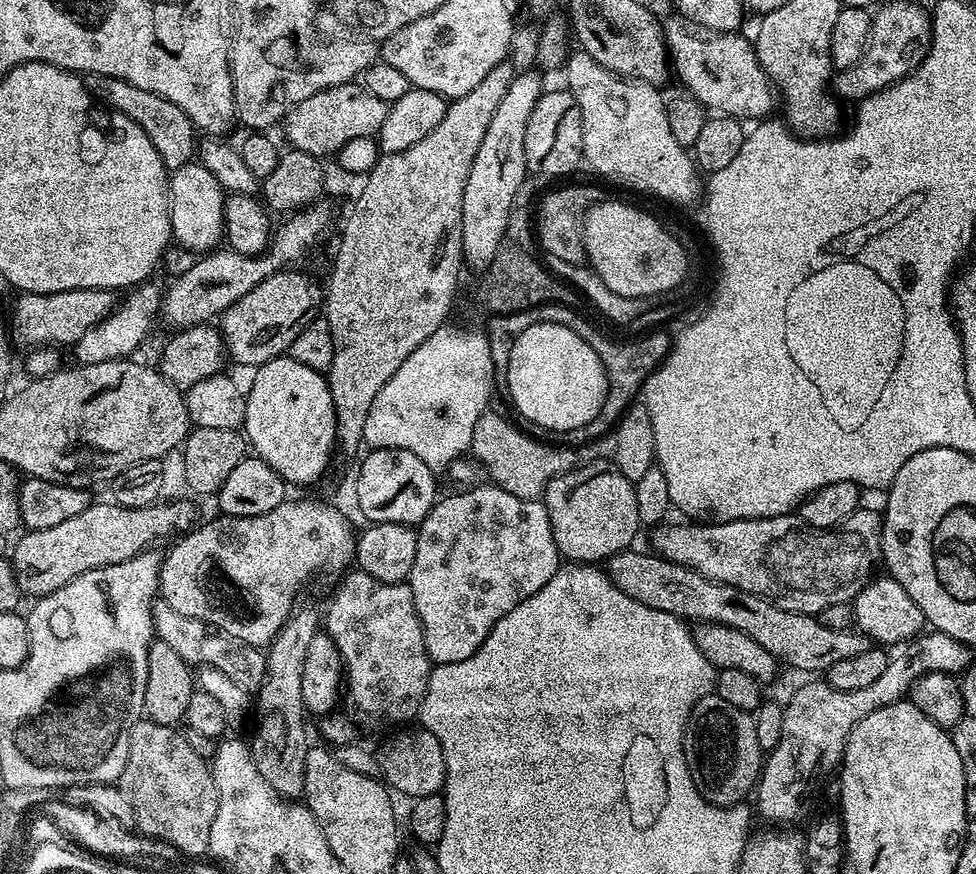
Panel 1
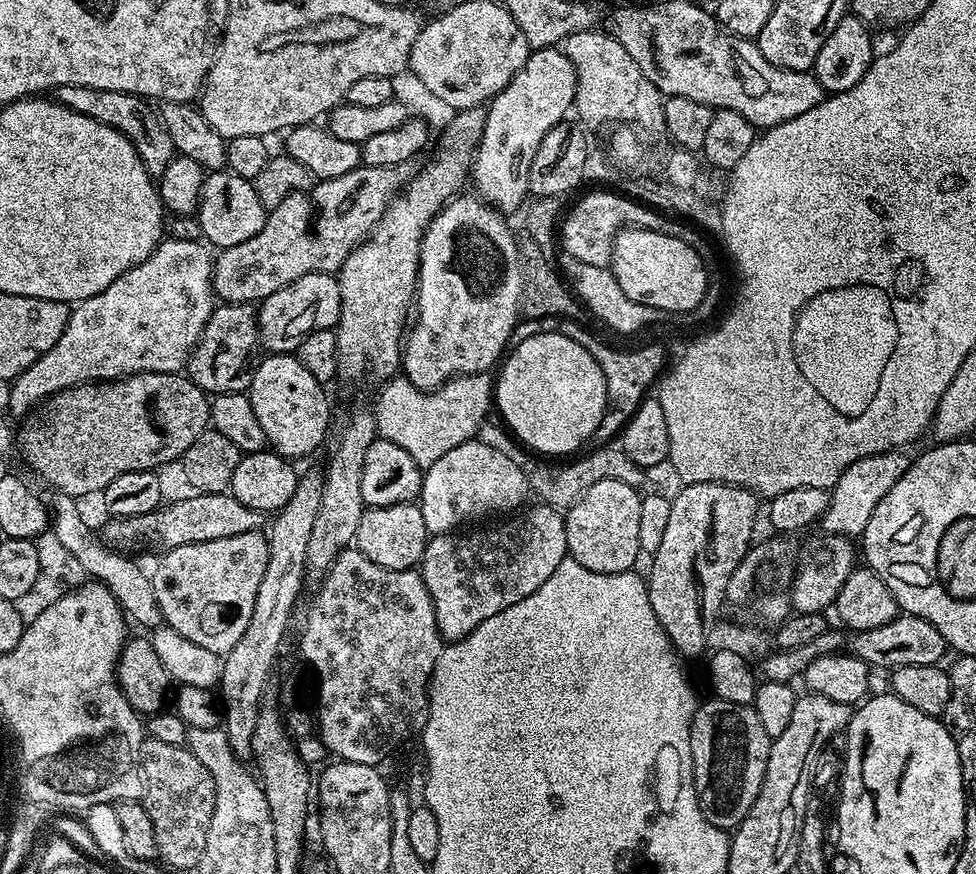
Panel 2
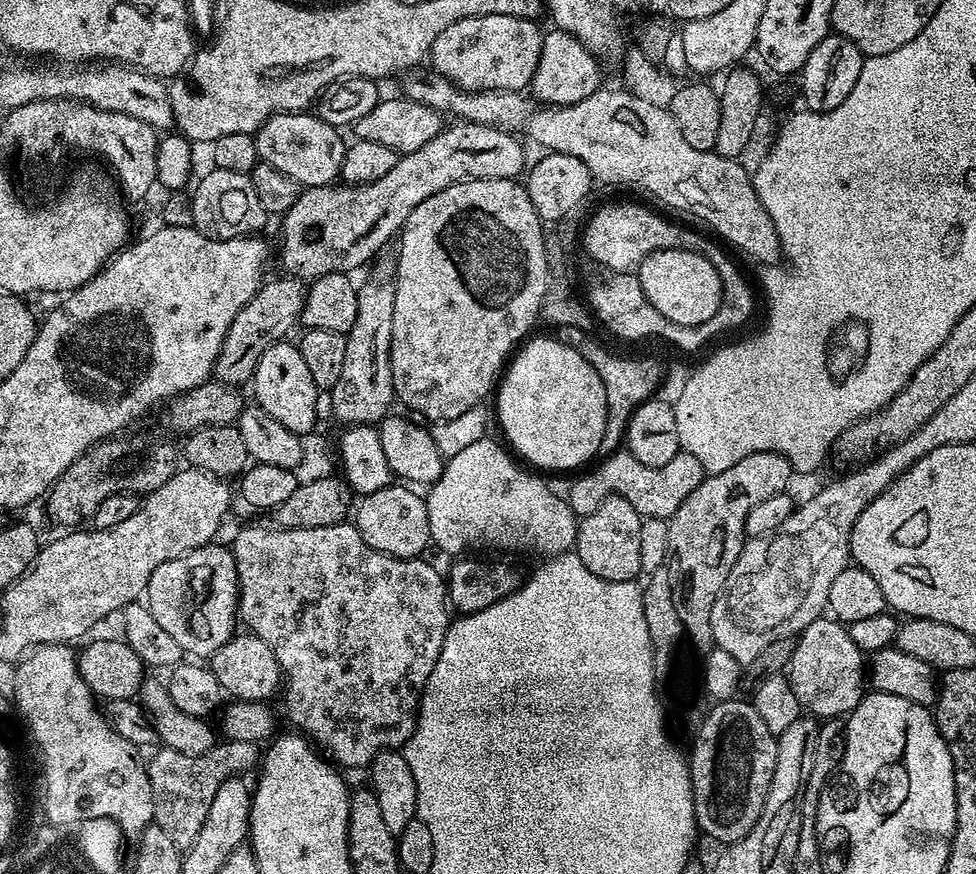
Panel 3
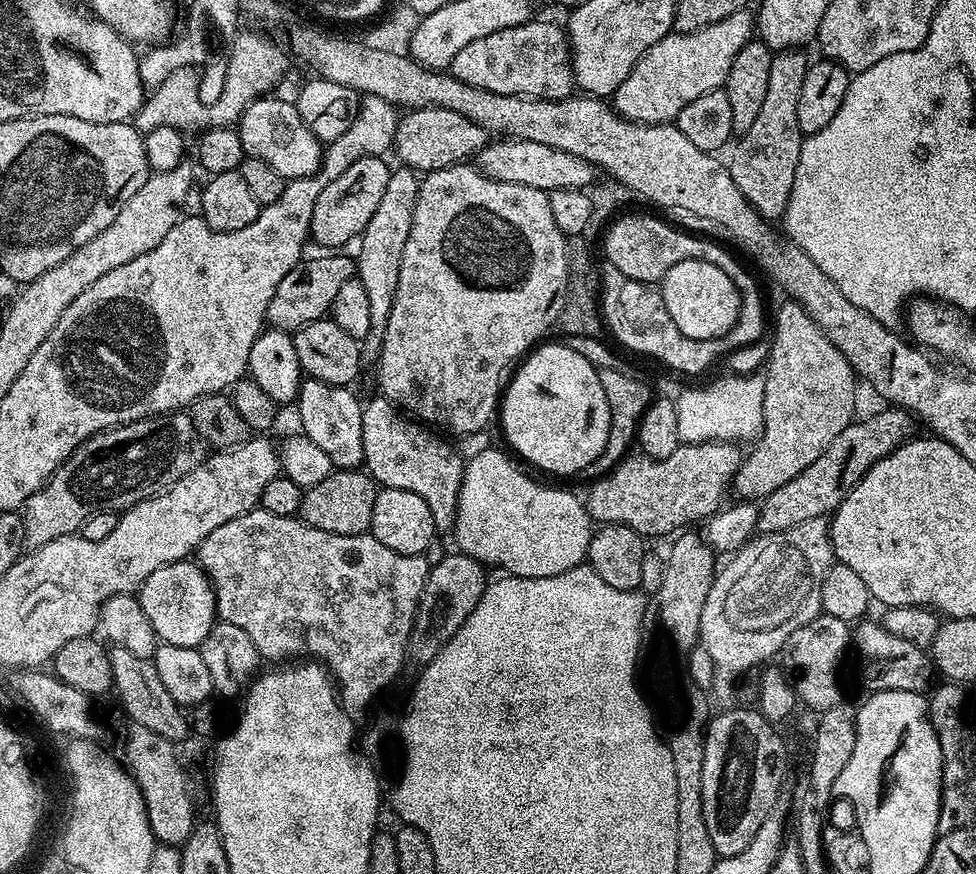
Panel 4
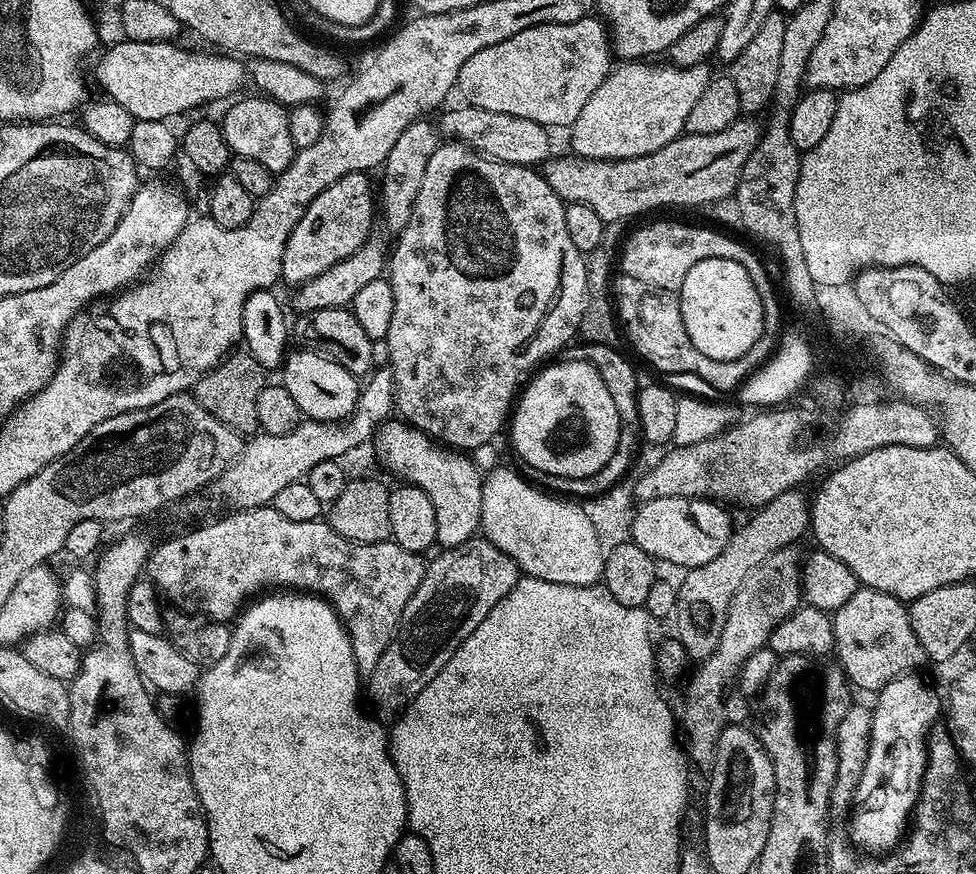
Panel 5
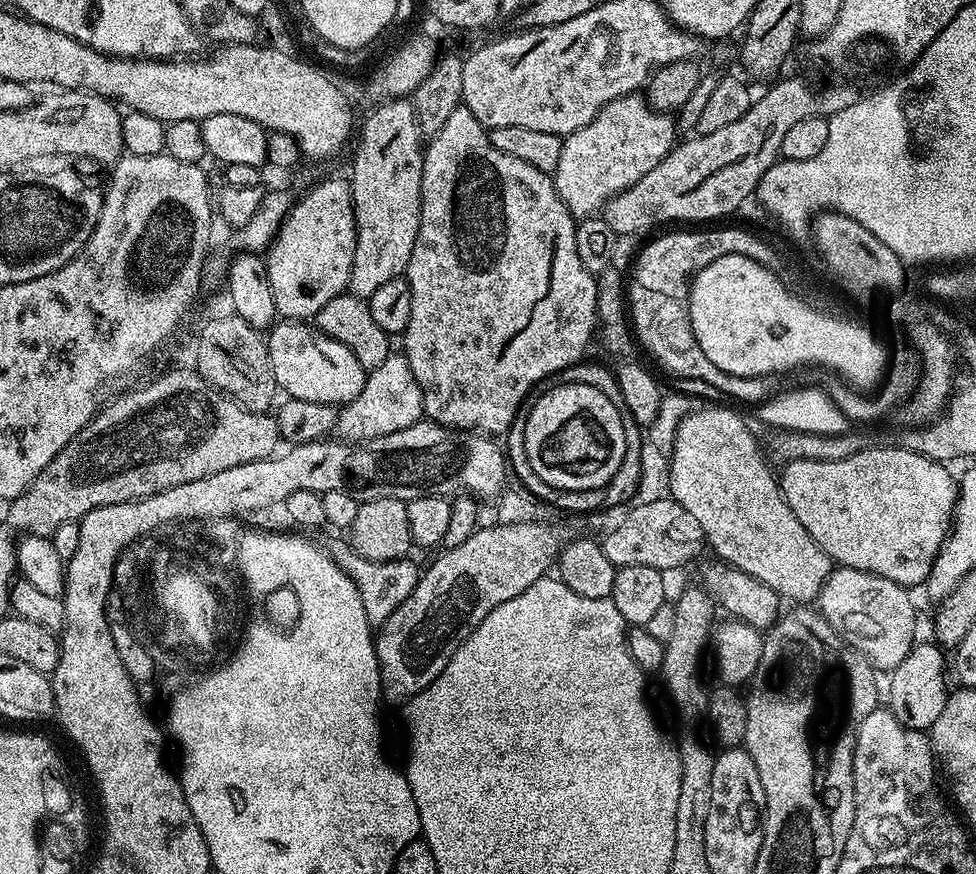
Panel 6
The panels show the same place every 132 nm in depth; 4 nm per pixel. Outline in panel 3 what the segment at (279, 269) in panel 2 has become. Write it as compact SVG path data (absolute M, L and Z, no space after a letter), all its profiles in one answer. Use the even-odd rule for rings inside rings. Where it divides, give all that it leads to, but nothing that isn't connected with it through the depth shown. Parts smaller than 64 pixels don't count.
M452 122L445 127L426 146L413 152L403 153L397 159L394 170L390 174L382 174L369 184L331 183L321 188L304 188L298 202L283 213L280 224L280 264L287 275L311 282L318 276L343 272L355 273L355 268L363 269L369 262L375 261L380 252L388 244L388 239L395 237L404 227L406 218L410 218L410 210L426 198L446 190L446 186L461 184L467 180L510 180L525 171L524 148L513 133L503 132L494 126L482 126L467 122Z

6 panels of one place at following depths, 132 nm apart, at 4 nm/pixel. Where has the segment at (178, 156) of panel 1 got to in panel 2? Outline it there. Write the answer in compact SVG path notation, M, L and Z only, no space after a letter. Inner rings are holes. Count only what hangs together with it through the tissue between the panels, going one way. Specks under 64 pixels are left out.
M62 86L55 89L54 99L78 114L86 114L122 133L132 143L134 150L138 150L146 170L153 178L166 174L166 166L170 166L173 156L177 155L174 142L170 142L170 134L166 134L166 126L145 97L118 90L94 90L90 86Z

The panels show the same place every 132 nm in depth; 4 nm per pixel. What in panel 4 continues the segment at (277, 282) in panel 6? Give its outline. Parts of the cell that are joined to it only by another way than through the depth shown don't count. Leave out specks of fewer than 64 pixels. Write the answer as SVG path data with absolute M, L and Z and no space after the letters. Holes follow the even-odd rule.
M363 156L358 162L350 162L334 182L330 182L318 194L318 202L314 202L312 215L311 239L317 240L324 250L340 250L343 244L357 239L363 232L366 222L374 218L374 210L378 210L378 202L382 202L382 194L386 194L386 182L390 182L392 168L384 156Z

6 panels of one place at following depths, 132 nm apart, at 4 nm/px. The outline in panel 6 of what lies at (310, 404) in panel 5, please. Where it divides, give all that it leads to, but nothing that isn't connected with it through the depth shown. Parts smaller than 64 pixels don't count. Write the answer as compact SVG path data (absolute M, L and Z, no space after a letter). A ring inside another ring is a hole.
M273 323L266 343L276 387L291 399L343 406L358 398L366 375L364 367L350 350L346 350L346 346L342 346L342 342L331 340L311 323Z

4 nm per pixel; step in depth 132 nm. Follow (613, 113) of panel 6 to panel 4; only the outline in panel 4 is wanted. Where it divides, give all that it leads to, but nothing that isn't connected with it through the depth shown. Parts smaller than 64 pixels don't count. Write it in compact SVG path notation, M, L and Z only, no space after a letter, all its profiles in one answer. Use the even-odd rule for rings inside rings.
M745 10L735 12L722 22L714 22L697 32L677 32L675 30L663 36L630 70L626 82L618 86L614 94L615 111L619 112L625 120L635 120L637 124L667 124L675 121L676 115L686 106L686 102L694 102L694 98L700 97L715 88L723 88L726 78L730 74L730 66L734 63L734 58L738 55L738 50L746 46L746 42L754 36L754 16L751 11Z

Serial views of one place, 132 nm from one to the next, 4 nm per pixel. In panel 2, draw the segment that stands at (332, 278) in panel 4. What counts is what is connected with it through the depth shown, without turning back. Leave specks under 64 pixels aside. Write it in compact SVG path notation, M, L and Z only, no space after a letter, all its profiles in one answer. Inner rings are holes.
M217 303L213 307L212 317L206 322L204 333L200 335L200 341L188 357L186 375L209 394L221 396L227 392L247 393L256 373L256 351L261 351L261 348L257 309L252 304Z

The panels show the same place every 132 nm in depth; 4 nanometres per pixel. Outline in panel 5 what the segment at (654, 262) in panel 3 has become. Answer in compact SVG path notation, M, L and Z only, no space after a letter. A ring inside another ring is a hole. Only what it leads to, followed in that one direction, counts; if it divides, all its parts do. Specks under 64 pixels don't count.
M706 258L690 266L686 278L682 278L678 299L686 334L690 334L690 342L706 358L742 358L764 333L762 298L747 270L738 262L730 262L730 258Z

